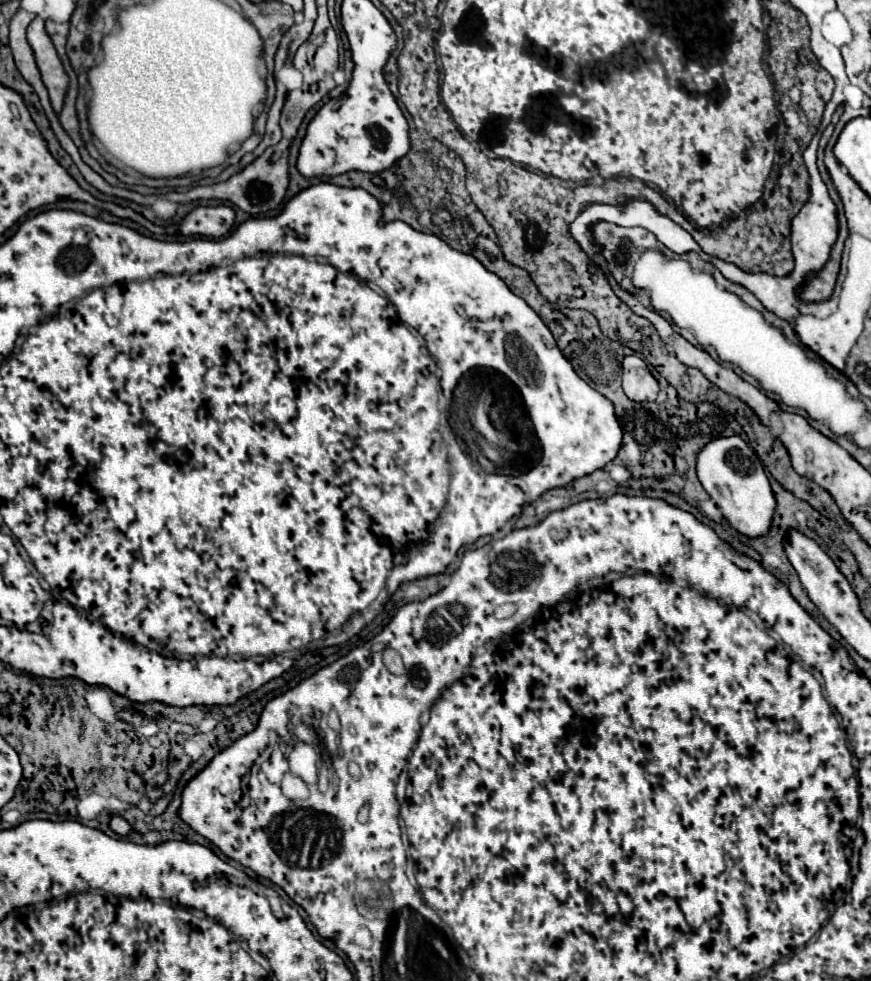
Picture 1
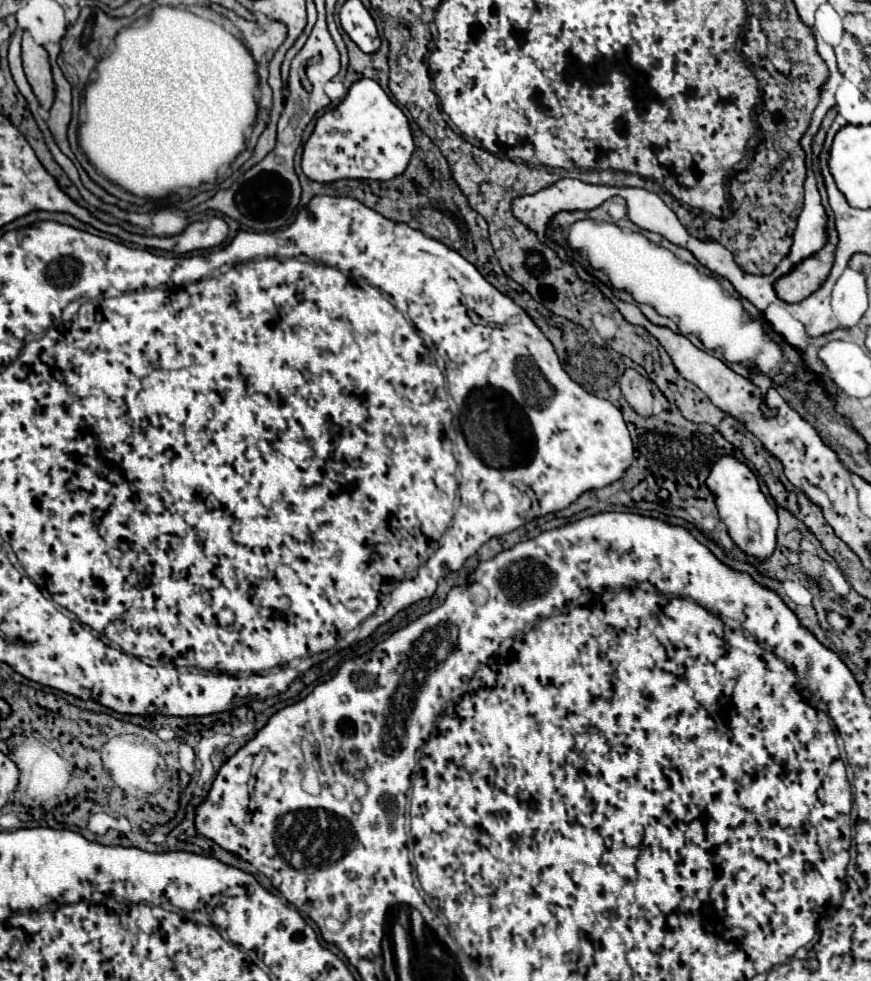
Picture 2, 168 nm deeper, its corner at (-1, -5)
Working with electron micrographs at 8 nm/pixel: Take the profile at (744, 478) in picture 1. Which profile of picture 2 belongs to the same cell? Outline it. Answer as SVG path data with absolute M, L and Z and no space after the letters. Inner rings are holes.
M729 455L721 457L711 467L707 487L715 495L719 517L727 525L727 531L729 531L729 537L733 539L733 543L743 553L753 555L759 561L769 559L775 549L775 531L777 531L779 521L775 509L767 503L765 495L761 493L753 471L745 463L739 463L737 459L733 459Z

